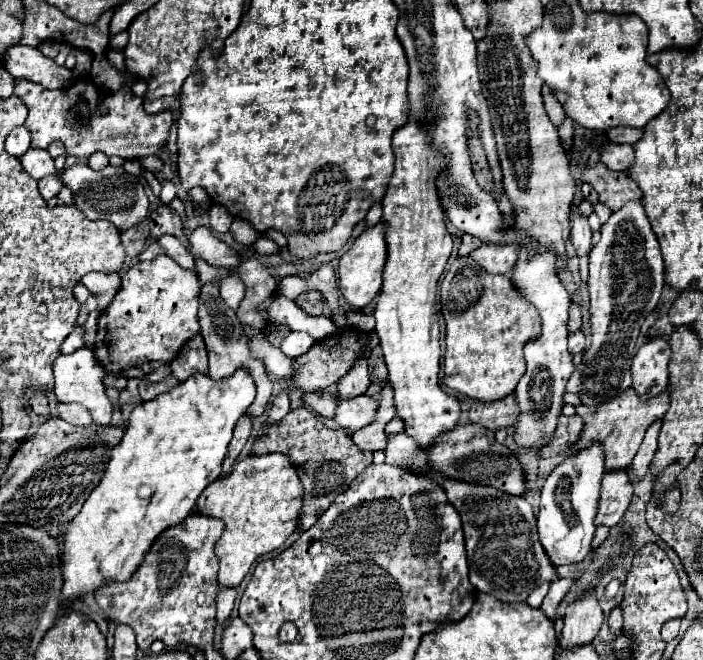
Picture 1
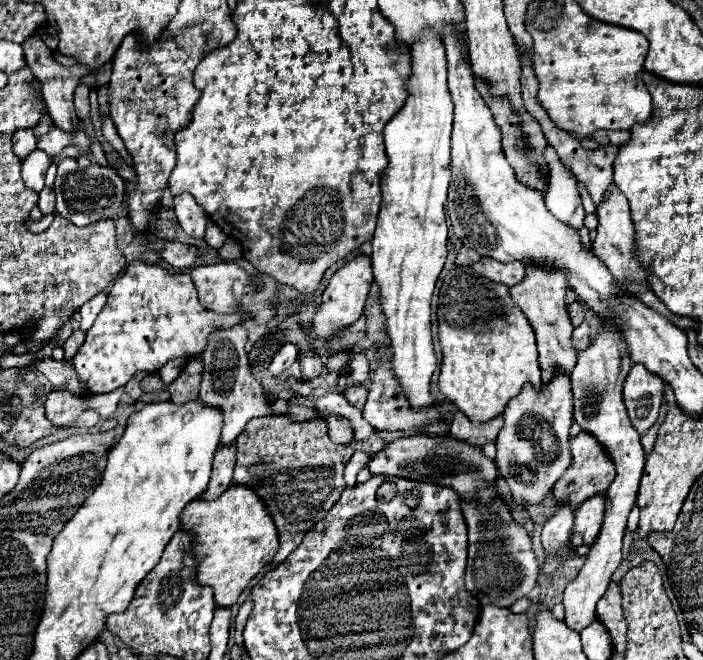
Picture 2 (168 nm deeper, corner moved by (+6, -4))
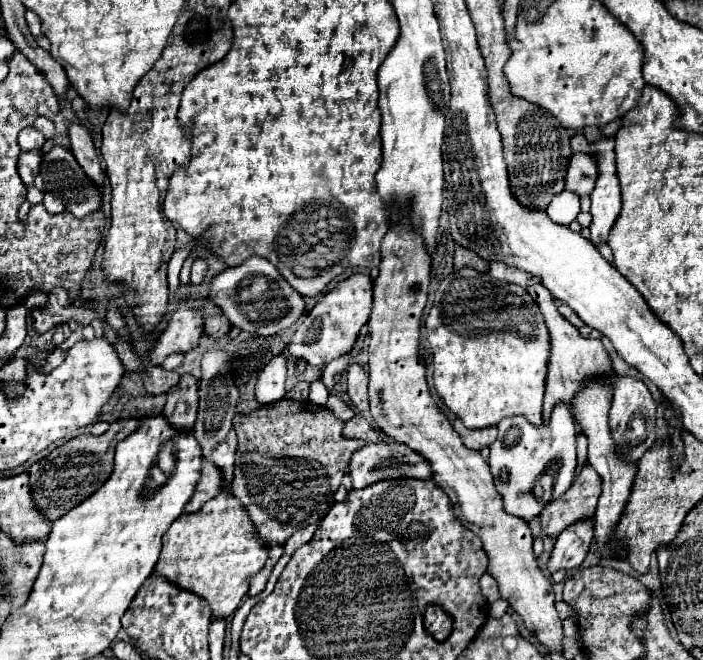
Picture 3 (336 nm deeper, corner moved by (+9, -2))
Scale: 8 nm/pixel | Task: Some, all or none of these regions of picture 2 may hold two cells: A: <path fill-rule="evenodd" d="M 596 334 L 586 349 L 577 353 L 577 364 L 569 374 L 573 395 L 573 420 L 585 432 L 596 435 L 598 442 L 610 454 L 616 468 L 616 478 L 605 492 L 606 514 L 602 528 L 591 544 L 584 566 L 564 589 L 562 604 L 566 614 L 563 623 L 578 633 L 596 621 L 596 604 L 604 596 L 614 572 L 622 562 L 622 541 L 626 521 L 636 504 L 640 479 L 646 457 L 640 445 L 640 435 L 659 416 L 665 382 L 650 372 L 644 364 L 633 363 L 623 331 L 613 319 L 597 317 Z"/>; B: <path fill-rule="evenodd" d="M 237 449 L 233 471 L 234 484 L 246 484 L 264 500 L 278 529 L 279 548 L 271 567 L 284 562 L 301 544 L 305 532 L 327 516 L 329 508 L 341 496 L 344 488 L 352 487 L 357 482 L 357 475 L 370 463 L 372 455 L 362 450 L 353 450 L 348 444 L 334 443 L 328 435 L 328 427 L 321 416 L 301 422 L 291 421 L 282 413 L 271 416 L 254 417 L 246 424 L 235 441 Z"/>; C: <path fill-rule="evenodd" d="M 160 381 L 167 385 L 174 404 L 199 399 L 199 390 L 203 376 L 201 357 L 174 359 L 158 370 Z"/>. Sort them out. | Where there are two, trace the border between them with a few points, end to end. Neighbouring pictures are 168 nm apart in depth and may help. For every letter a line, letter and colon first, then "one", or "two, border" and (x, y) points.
A: two, border (633, 363), (622, 385), (622, 399), (631, 425), (640, 434)
B: two, border (355, 451), (347, 460), (343, 471), (343, 478), (347, 486)
C: two, border (186, 360), (176, 377), (167, 385)

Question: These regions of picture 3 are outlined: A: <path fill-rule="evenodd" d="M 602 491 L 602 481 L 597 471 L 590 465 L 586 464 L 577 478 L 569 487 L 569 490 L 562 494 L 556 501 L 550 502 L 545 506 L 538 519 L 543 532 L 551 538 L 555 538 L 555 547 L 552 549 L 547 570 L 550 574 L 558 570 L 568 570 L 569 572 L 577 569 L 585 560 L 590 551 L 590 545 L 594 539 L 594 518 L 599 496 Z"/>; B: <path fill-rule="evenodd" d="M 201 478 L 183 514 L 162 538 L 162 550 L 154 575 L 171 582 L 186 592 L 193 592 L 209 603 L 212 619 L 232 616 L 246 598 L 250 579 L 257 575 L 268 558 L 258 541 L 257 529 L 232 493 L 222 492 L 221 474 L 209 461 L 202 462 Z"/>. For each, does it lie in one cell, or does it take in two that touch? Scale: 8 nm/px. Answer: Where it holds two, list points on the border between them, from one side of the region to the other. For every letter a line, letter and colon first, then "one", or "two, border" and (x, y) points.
A: two, border (591, 519), (579, 520), (568, 525), (555, 538)
B: two, border (221, 492), (205, 502), (196, 511), (183, 513)

